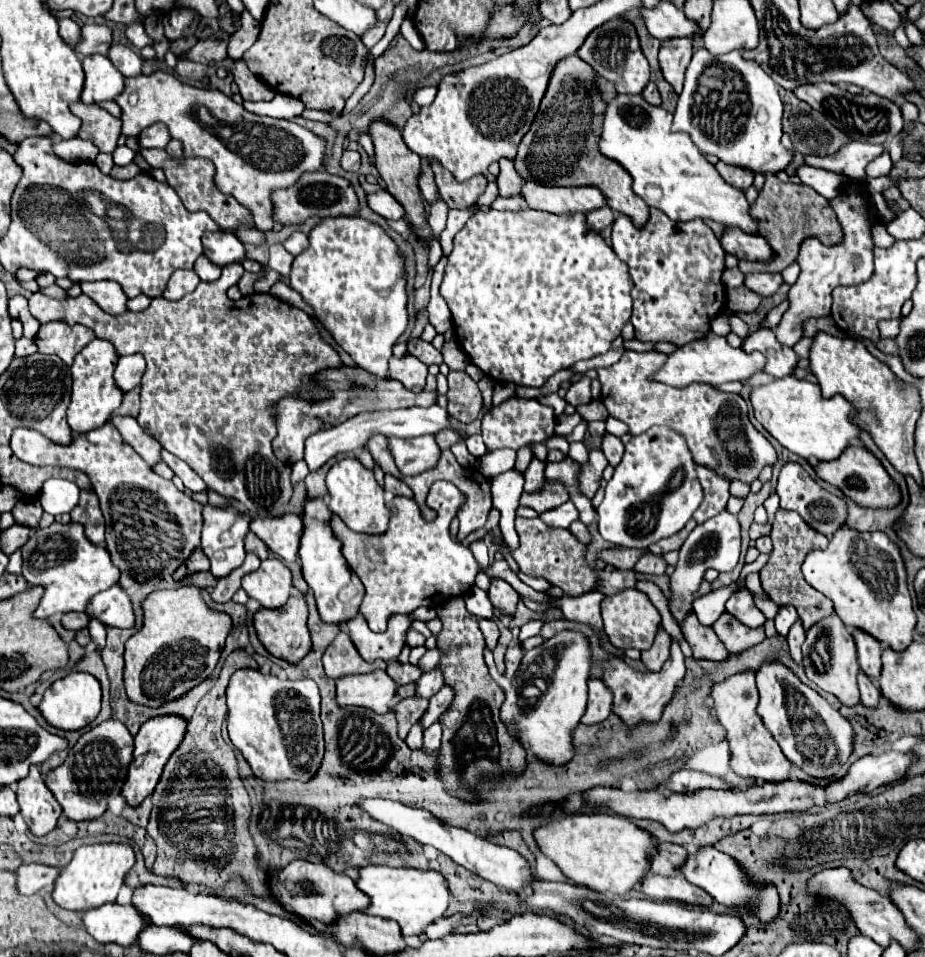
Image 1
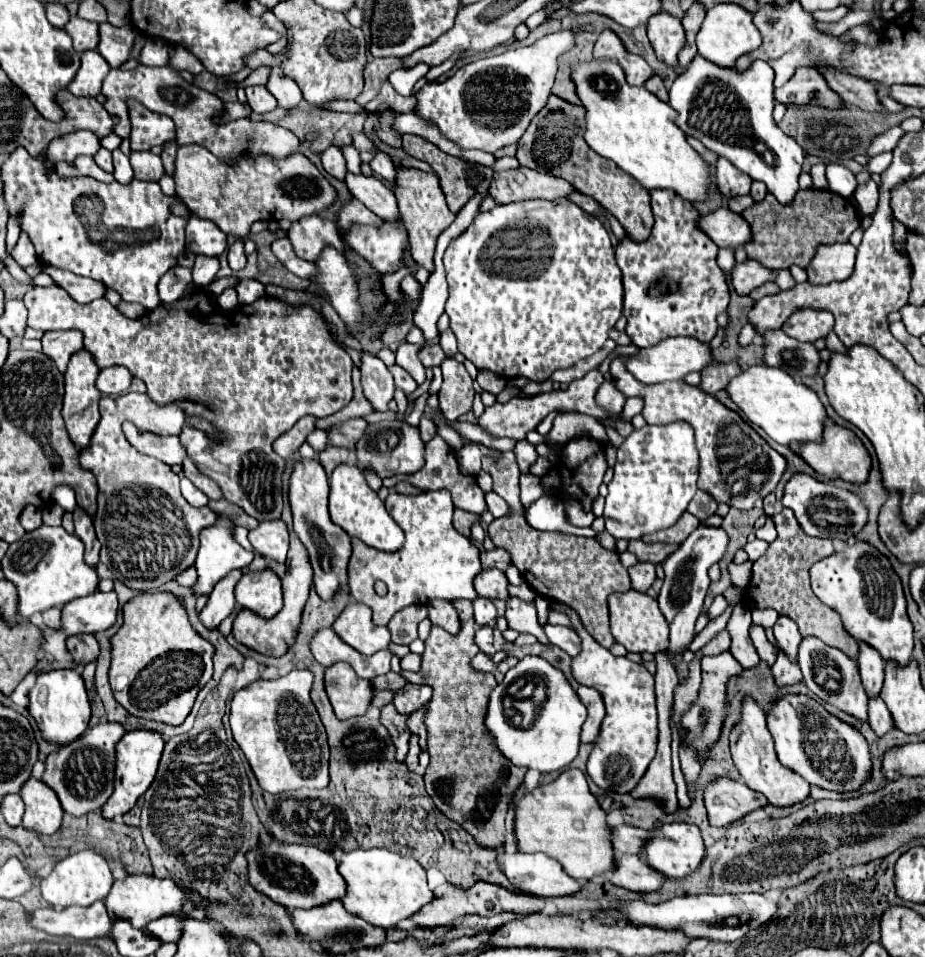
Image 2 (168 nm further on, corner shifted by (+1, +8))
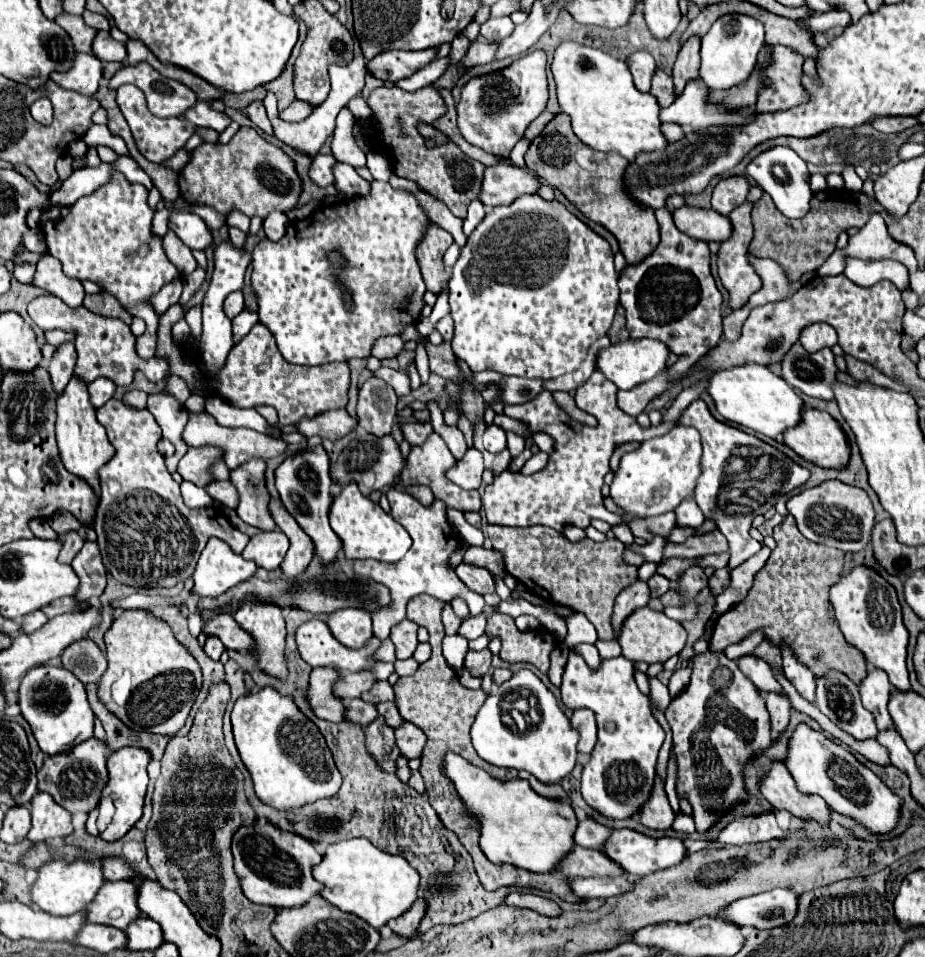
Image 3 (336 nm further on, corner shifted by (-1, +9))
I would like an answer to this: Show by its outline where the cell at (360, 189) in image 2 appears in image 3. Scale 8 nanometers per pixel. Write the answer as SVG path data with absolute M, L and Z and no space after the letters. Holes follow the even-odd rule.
M335 162L335 168L333 168L333 176L335 176L335 182L333 186L341 192L345 192L349 198L353 196L367 196L367 192L371 190L371 184L367 180L363 180L353 166L349 164L343 164L343 162Z

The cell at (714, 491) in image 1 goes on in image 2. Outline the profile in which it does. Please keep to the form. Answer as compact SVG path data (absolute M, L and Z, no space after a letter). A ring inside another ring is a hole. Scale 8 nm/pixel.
M699 489L695 493L695 497L691 499L687 511L693 513L699 521L705 521L707 517L711 517L717 511L717 501L713 501L713 497L709 497L709 493L705 493L705 491Z

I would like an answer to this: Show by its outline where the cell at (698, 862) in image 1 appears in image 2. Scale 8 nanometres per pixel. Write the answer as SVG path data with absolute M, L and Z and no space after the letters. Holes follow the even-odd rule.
M687 823L663 825L655 837L645 843L647 863L671 879L683 879L697 871L705 859L701 829Z

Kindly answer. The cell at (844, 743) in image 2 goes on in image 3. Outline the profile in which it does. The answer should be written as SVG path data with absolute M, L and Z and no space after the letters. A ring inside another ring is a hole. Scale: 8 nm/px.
M799 724L793 732L789 742L787 770L795 778L799 792L807 796L821 796L831 810L857 820L871 834L889 834L899 822L903 800L893 794L867 766L853 758L849 750L833 744L823 732L811 730L807 724Z

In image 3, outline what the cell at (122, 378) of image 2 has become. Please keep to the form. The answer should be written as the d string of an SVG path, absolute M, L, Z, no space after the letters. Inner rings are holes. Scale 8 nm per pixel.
M97 378L93 380L89 386L87 386L87 392L89 392L89 402L95 406L95 408L101 408L113 394L115 394L115 384L111 380L105 380L105 378Z

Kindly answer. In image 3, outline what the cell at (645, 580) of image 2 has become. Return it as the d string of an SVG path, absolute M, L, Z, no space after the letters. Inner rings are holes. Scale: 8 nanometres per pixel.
M637 580L635 584L631 584L629 588L625 588L619 594L619 598L615 600L613 616L611 616L611 626L613 626L617 638L619 638L619 628L623 626L623 620L627 620L627 616L631 616L631 612L647 606L647 602L649 602L649 586L641 580Z

